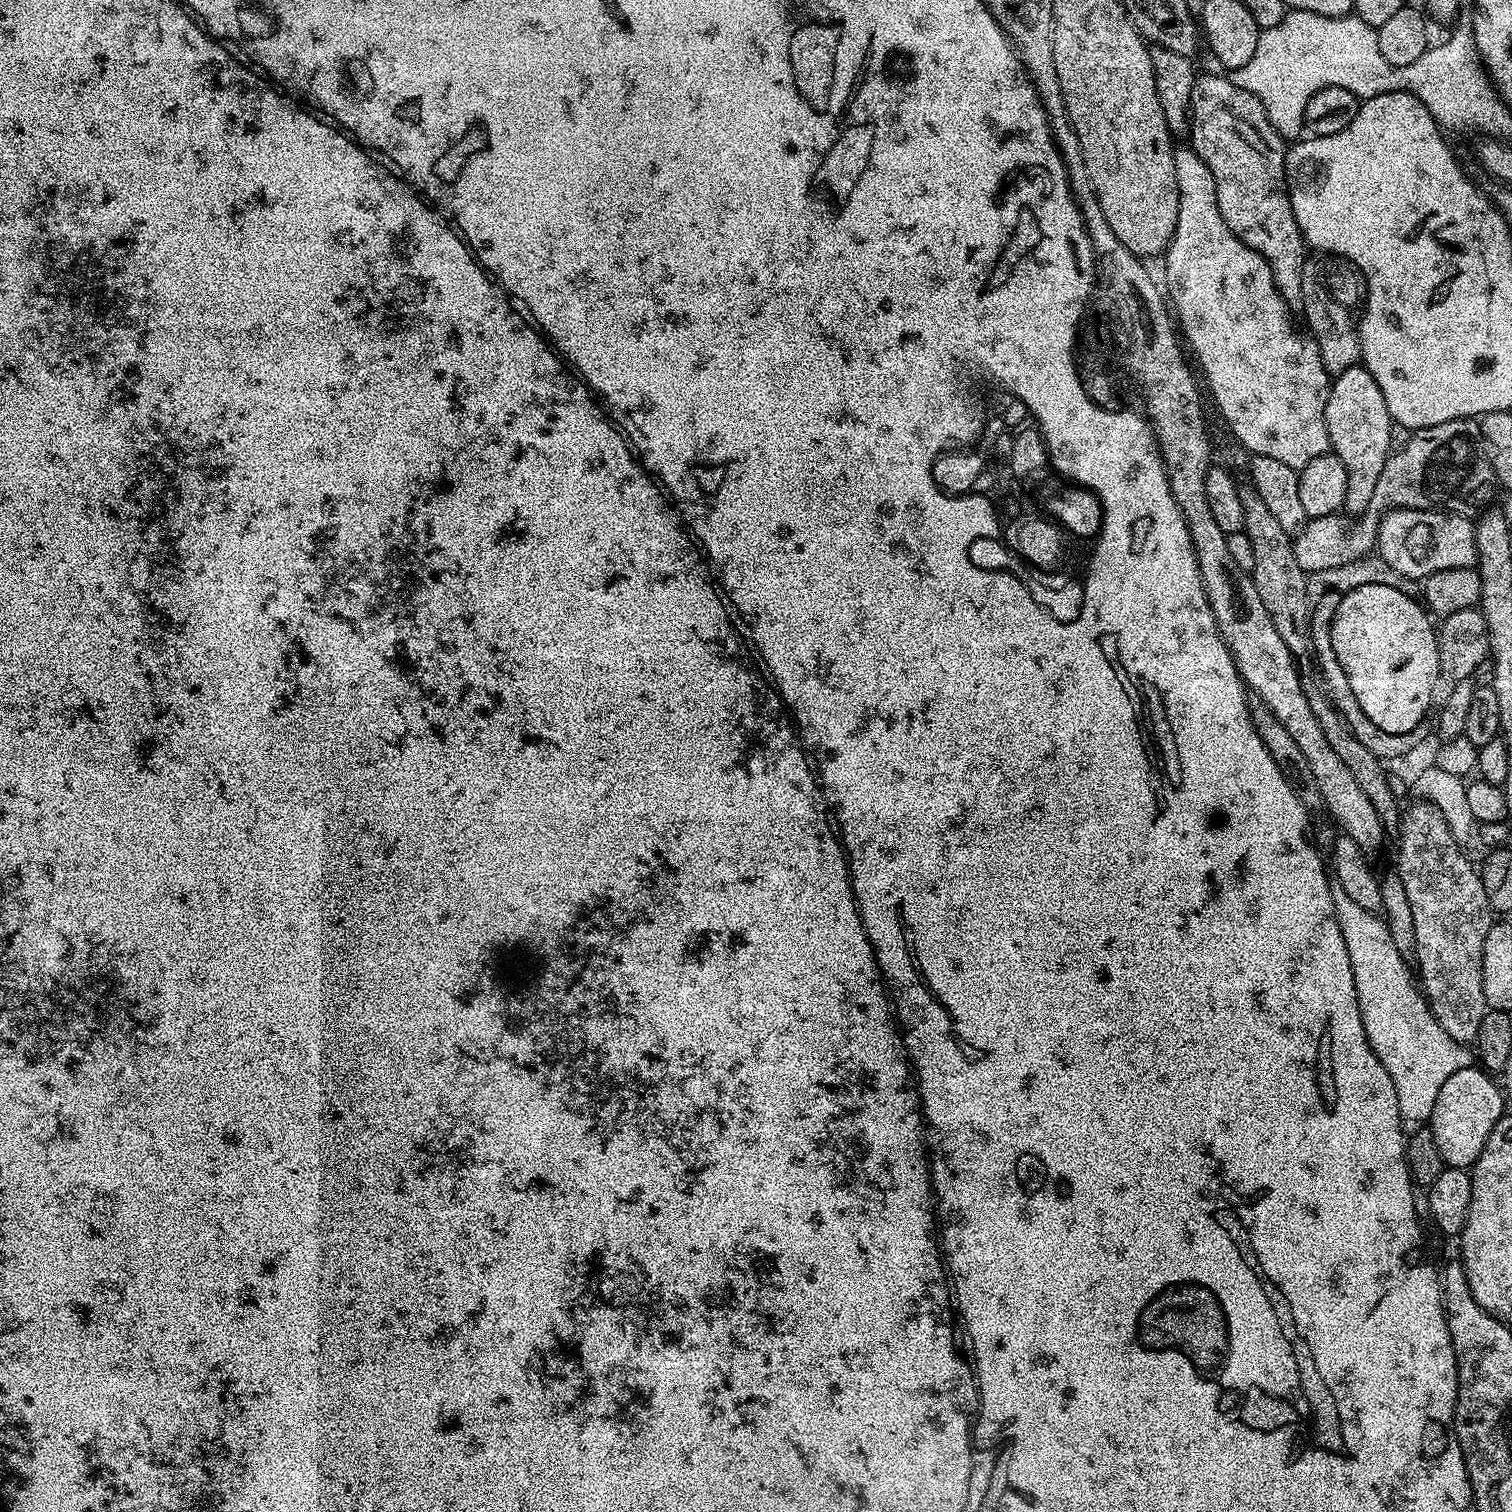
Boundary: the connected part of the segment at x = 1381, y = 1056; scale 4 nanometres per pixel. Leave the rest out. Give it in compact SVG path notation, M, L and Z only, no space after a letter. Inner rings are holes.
M1335 879L1332 880L1332 897L1342 938L1346 938L1350 968L1354 970L1354 990L1358 994L1366 1038L1378 1062L1386 1066L1386 1074L1390 1074L1394 1081L1394 1090L1398 1090L1401 1117L1408 1122L1431 1121L1434 1102L1446 1078L1459 1068L1473 1067L1473 1049L1455 1044L1450 1034L1438 1026L1423 991L1414 979L1413 969L1398 954L1385 921L1375 912L1362 910L1362 906L1342 890L1342 882Z

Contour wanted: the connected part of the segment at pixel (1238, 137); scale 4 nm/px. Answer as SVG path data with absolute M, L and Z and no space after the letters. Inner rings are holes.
M1197 75L1188 115L1190 137L1192 136L1190 147L1204 159L1206 166L1210 166L1210 174L1214 174L1219 213L1222 214L1226 226L1230 226L1233 234L1242 242L1246 242L1246 246L1250 246L1252 250L1262 254L1262 258L1266 258L1274 274L1274 282L1280 289L1288 288L1301 295L1306 245L1304 235L1298 230L1298 222L1294 218L1294 206L1290 202L1288 193L1284 137L1278 134L1278 130L1274 130L1274 126L1270 126L1262 102L1258 102L1258 98L1250 94L1250 90L1242 90L1242 86L1234 86L1234 82L1227 75Z

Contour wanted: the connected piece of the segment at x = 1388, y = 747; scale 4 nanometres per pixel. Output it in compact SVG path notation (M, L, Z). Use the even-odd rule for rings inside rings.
M1320 594L1315 597L1312 605L1311 614L1311 642L1313 651L1313 660L1316 662L1316 666L1319 670L1321 678L1321 687L1323 687L1328 697L1331 700L1331 704L1339 710L1340 715L1344 717L1344 720L1348 724L1348 728L1351 729L1355 737L1358 738L1358 742L1362 743L1362 746L1370 750L1371 753L1386 761L1390 758L1396 758L1401 756L1415 747L1417 743L1421 742L1430 734L1429 727L1427 725L1420 725L1414 730L1407 732L1406 734L1387 734L1386 730L1379 729L1374 725L1374 722L1367 718L1366 714L1362 711L1362 706L1358 705L1358 700L1354 697L1354 692L1350 688L1349 679L1346 678L1345 671L1342 670L1341 663L1338 662L1337 654L1334 652L1333 638L1332 638L1332 622L1333 616L1337 612L1337 606L1339 601L1328 594Z

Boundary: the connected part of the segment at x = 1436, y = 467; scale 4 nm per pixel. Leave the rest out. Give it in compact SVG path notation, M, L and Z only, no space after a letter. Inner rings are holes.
M1465 418L1442 422L1438 426L1417 428L1413 431L1410 442L1402 450L1391 453L1382 466L1382 474L1374 485L1374 498L1370 498L1370 506L1365 512L1355 517L1356 524L1351 524L1344 514L1311 518L1299 532L1295 533L1292 545L1294 558L1298 558L1298 566L1302 566L1305 574L1315 574L1318 571L1328 571L1334 567L1346 566L1367 557L1377 547L1376 535L1379 532L1381 517L1394 508L1409 508L1410 510L1456 513L1471 517L1485 507L1484 499L1491 494L1496 484L1496 475L1492 469L1492 458L1482 438L1482 430L1475 419Z

